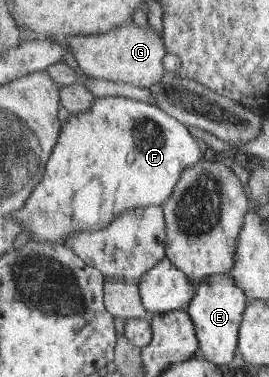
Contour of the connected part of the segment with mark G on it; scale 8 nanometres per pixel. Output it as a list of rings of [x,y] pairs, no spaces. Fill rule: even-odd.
[[[135,21],[103,34],[65,37],[78,65],[90,77],[130,83],[148,89],[165,77],[164,60],[168,57],[164,37],[151,25],[141,27]]]

